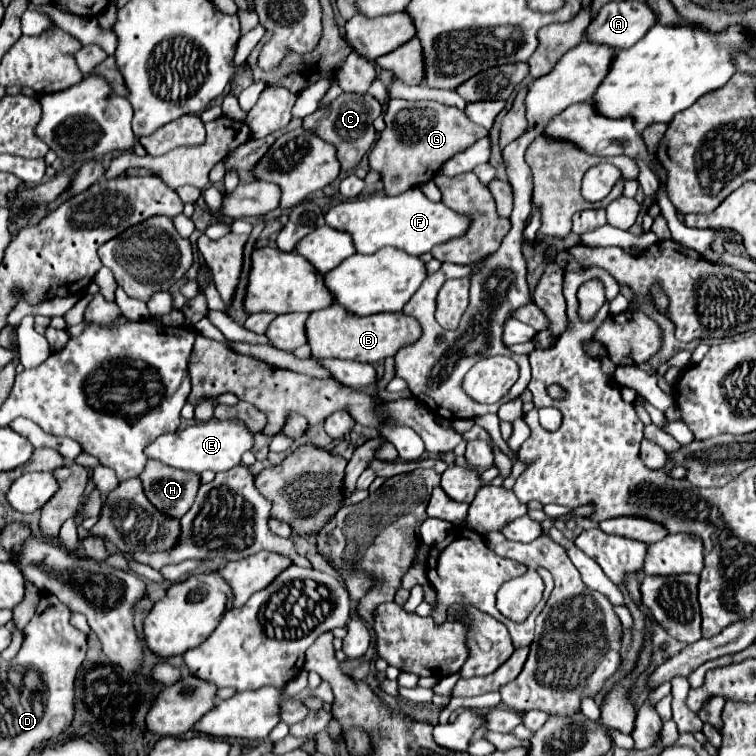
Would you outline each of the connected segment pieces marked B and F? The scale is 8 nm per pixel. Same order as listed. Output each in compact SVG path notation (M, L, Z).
M327 306L323 310L311 312L307 318L307 344L315 358L339 358L339 360L357 360L357 362L379 362L395 352L415 342L421 336L421 328L415 318L399 314L373 314L371 318L355 318L347 314L341 306Z
M411 188L399 196L369 196L361 200L349 200L333 206L325 214L327 226L351 234L355 242L355 252L373 254L385 246L393 246L411 256L431 252L435 244L449 238L463 236L469 228L471 218L465 214L455 214L441 202L431 202L423 196L419 188Z

